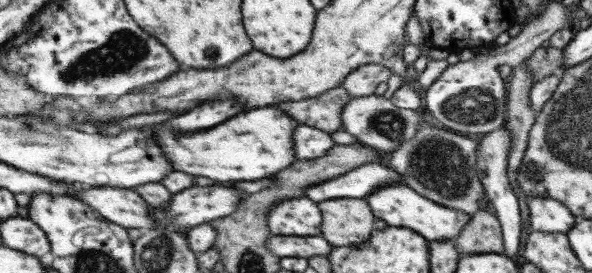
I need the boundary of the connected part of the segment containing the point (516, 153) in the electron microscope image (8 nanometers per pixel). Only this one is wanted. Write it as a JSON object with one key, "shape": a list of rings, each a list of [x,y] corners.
{"shape":[[[528,58],[526,60],[522,60],[519,64],[512,66],[512,73],[510,74],[510,82],[508,83],[509,86],[507,86],[507,102],[506,102],[506,119],[504,122],[504,127],[508,132],[510,132],[510,145],[509,150],[506,154],[506,168],[507,168],[507,179],[509,179],[509,187],[511,187],[511,190],[513,190],[513,193],[515,193],[515,197],[517,197],[517,203],[518,208],[520,212],[520,216],[522,220],[524,221],[523,232],[525,234],[530,234],[530,222],[528,221],[528,212],[527,212],[527,199],[525,196],[523,196],[523,193],[521,193],[521,190],[519,190],[519,186],[517,186],[517,182],[515,182],[515,171],[519,169],[519,165],[521,164],[521,159],[523,156],[523,153],[526,149],[527,139],[528,139],[528,132],[531,128],[531,125],[534,121],[534,112],[530,109],[530,102],[529,102],[529,91],[530,88],[533,86],[534,80],[532,80],[532,76],[526,70],[526,62],[528,61]]]}

